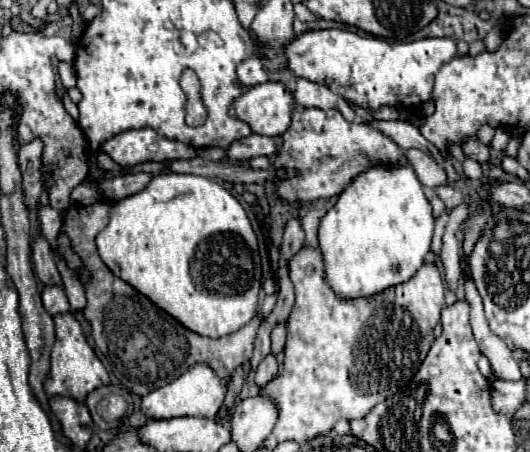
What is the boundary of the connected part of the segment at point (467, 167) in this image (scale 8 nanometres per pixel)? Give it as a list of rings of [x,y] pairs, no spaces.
[[[466,158],[462,166],[464,166],[464,174],[466,174],[468,178],[472,178],[472,180],[480,180],[480,178],[482,178],[482,166],[480,166],[478,162]]]

